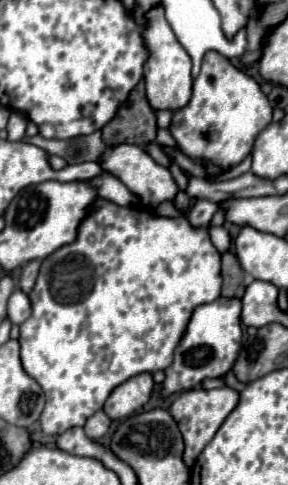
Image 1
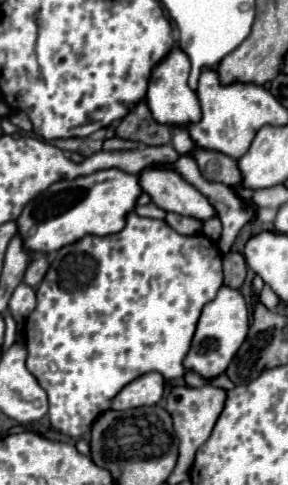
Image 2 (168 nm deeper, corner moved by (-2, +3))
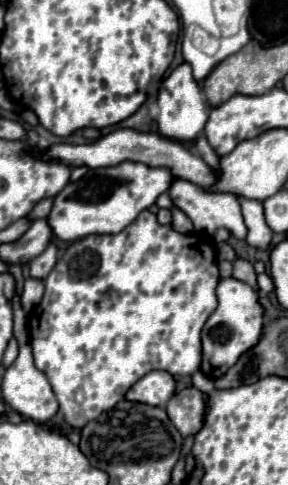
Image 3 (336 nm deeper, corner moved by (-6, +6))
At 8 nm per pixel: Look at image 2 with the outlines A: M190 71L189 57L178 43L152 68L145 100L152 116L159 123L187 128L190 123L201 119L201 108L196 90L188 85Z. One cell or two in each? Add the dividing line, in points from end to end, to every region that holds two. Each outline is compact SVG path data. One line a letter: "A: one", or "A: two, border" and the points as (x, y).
A: one

